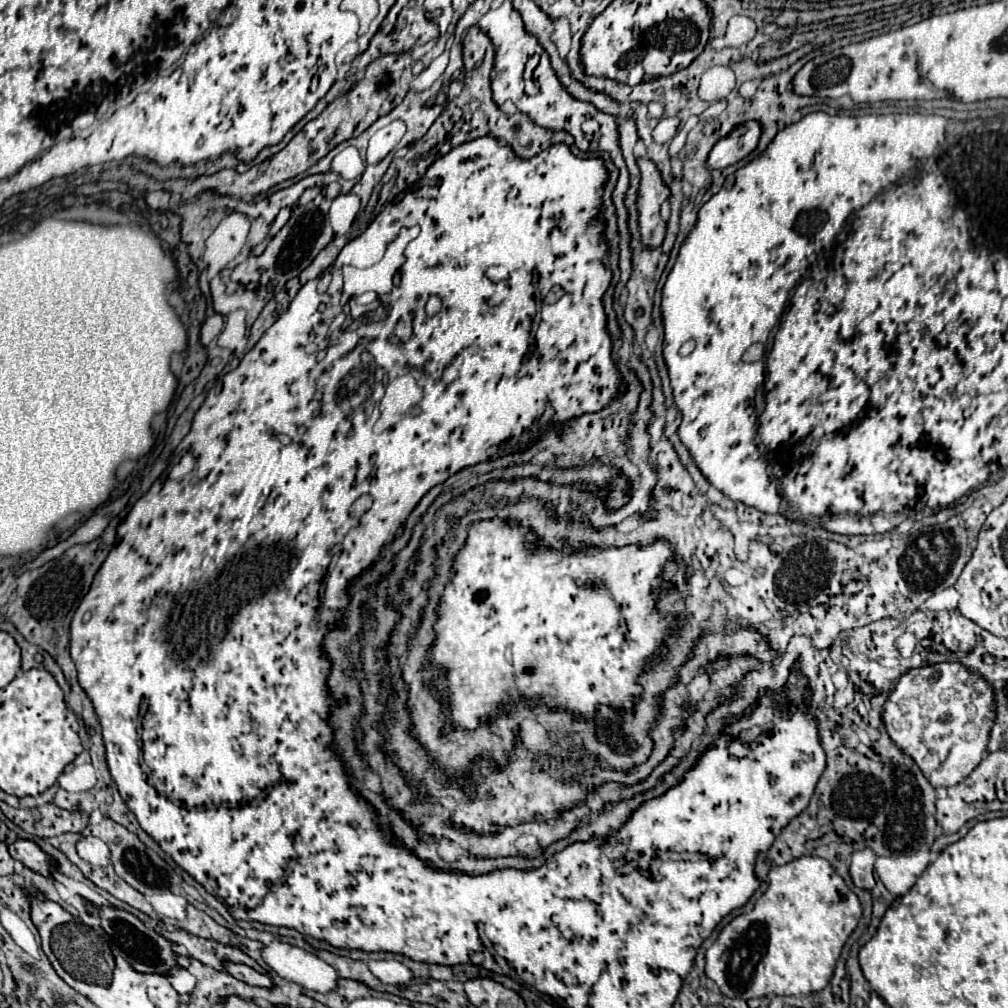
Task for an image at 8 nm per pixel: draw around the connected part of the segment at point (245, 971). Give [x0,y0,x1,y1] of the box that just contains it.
[225,963,273,989]

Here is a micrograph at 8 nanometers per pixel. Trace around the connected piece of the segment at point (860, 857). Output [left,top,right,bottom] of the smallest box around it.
[849,849,875,891]

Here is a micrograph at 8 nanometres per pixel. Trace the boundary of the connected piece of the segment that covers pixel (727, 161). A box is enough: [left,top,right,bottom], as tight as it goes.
[707,123,761,169]

